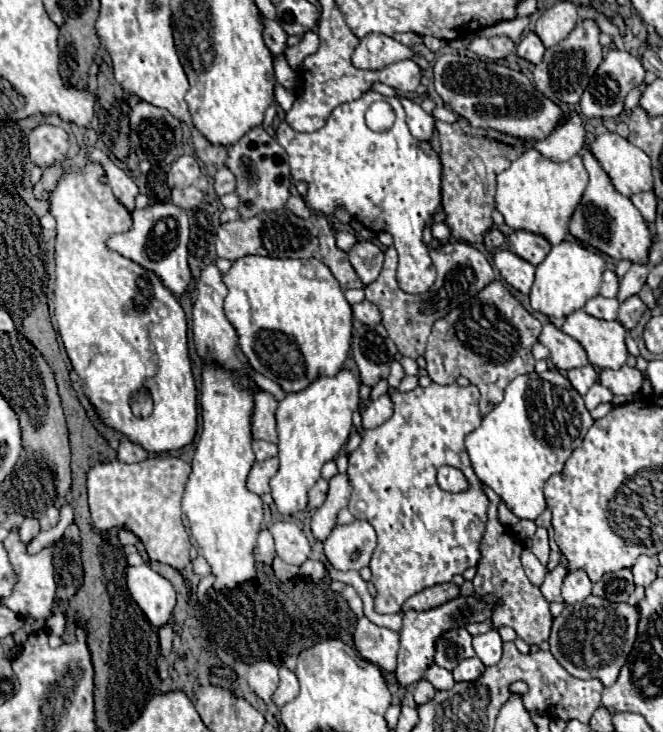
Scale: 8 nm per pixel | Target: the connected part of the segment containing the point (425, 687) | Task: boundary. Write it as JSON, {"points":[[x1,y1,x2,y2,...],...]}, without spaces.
{"points":[[419,680,419,682,415,684,413,698,415,698,417,706,431,702,431,700,433,700,433,696,435,696,435,688,433,688,433,686,431,686,427,680]]}

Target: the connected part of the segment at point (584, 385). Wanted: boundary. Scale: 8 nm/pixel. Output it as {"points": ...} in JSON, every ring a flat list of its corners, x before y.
{"points":[[589,364,589,366,583,366,583,368,569,370,569,372,567,372,567,378,569,378,571,386,573,386,581,396,585,396,585,392,597,382,597,372,595,372,595,368]]}

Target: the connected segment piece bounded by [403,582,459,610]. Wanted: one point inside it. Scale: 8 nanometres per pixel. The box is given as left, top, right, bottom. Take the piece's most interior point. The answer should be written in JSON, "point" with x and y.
{"point":[434,595]}

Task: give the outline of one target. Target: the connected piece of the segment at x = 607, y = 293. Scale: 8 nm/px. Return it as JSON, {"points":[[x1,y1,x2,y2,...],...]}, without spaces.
{"points":[[605,270,603,284,601,284,601,296,615,298,617,296,617,290,619,290,619,280,617,280,615,272,613,270]]}

